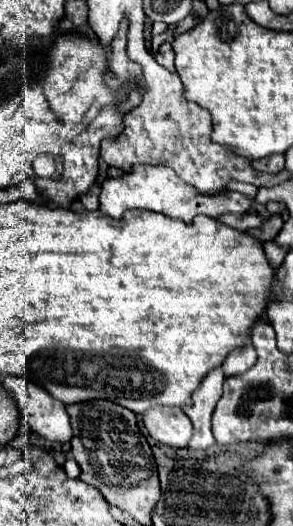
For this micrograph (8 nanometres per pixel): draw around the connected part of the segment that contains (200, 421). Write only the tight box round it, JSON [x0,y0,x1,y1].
[183,368,225,450]

